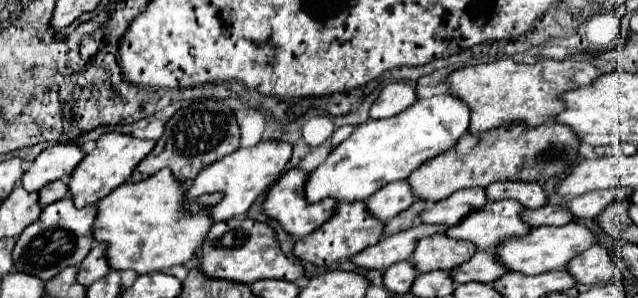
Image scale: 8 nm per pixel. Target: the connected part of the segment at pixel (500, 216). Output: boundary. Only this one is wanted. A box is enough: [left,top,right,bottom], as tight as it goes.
[446,201,532,249]

